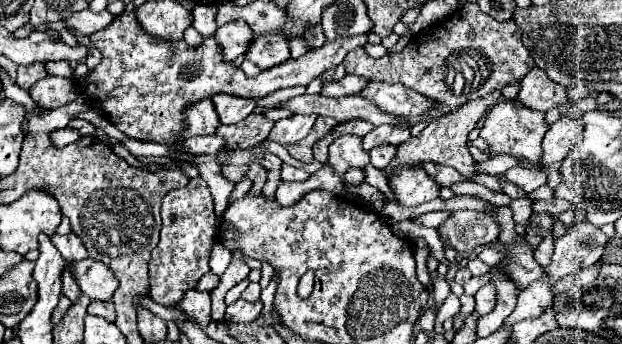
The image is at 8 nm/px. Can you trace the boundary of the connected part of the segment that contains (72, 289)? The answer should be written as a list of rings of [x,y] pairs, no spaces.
[[[68,266],[64,268],[64,274],[62,274],[62,294],[68,296],[72,302],[82,294],[82,292],[80,292],[80,286],[78,286],[78,282],[74,280],[74,276],[72,276],[72,272],[70,272]]]

